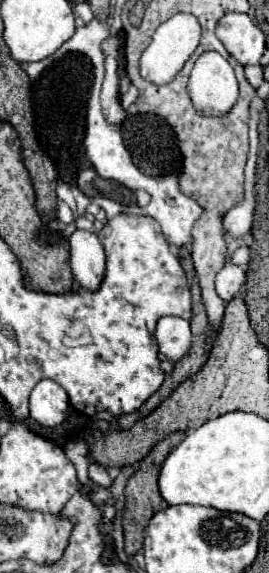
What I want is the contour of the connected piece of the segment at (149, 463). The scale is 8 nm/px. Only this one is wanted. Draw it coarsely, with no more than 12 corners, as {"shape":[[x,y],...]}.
{"shape":[[184,433],[164,437],[126,485],[126,555],[142,549],[148,521],[168,503],[158,473]]}

